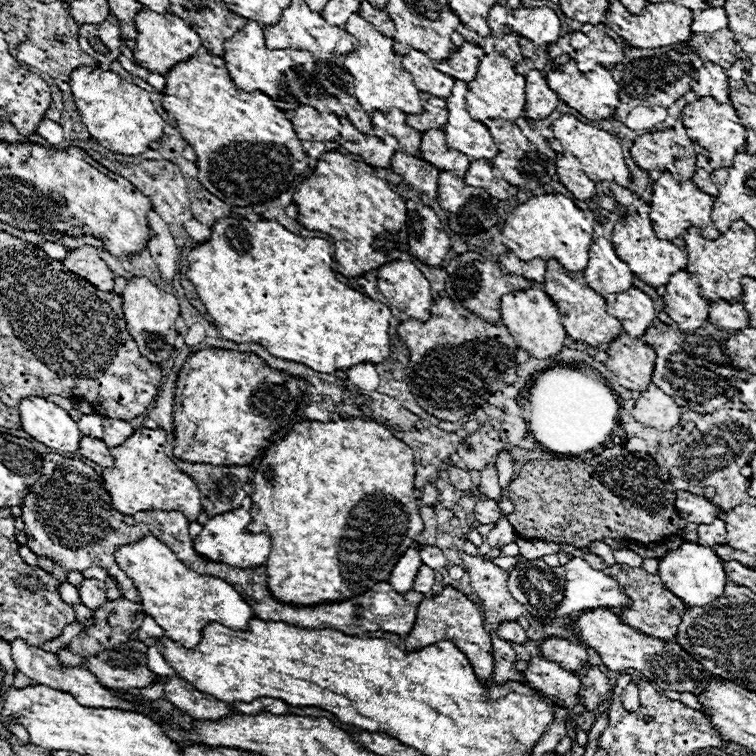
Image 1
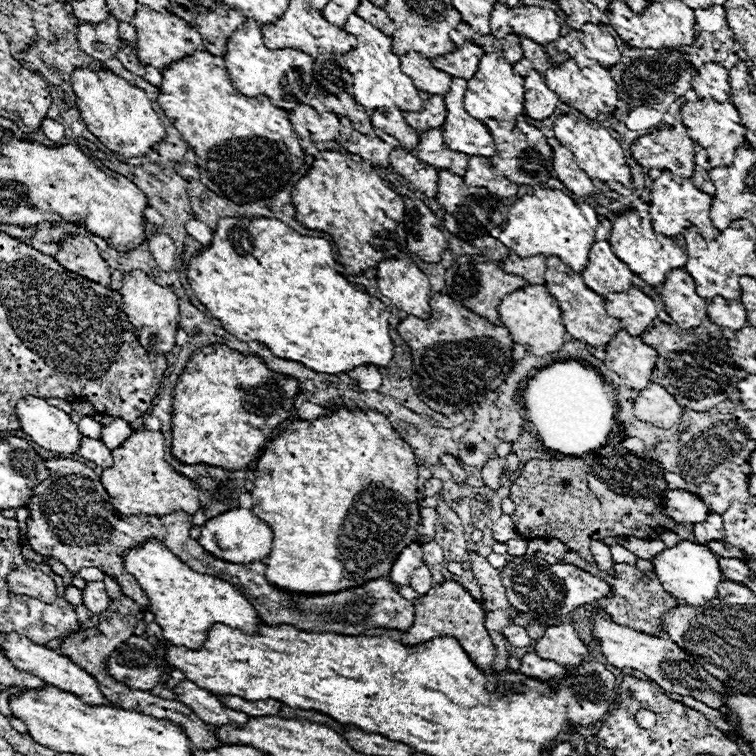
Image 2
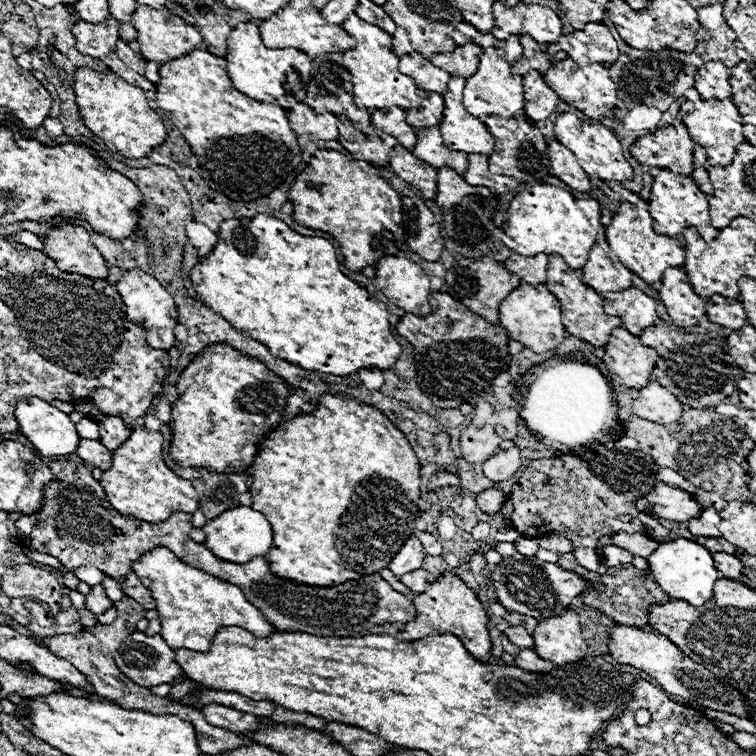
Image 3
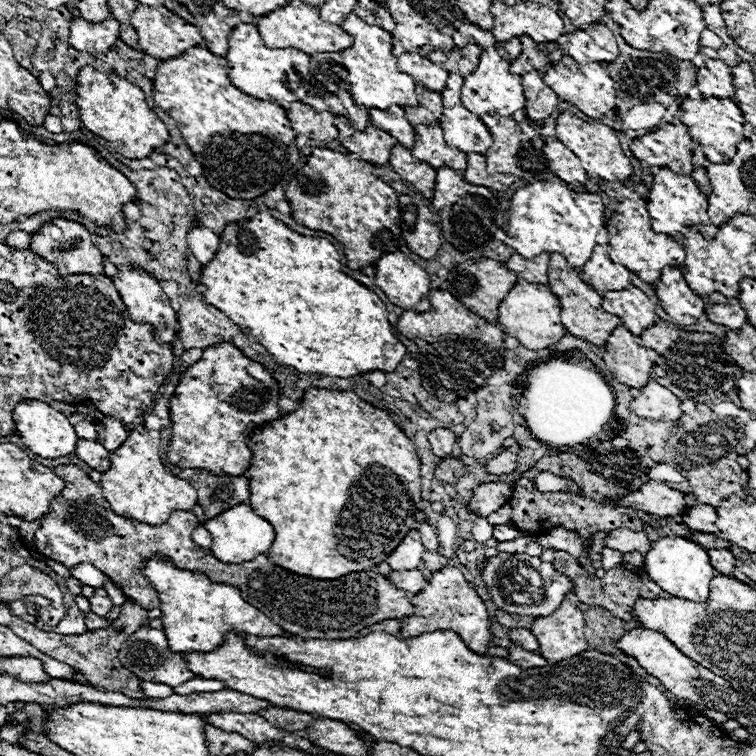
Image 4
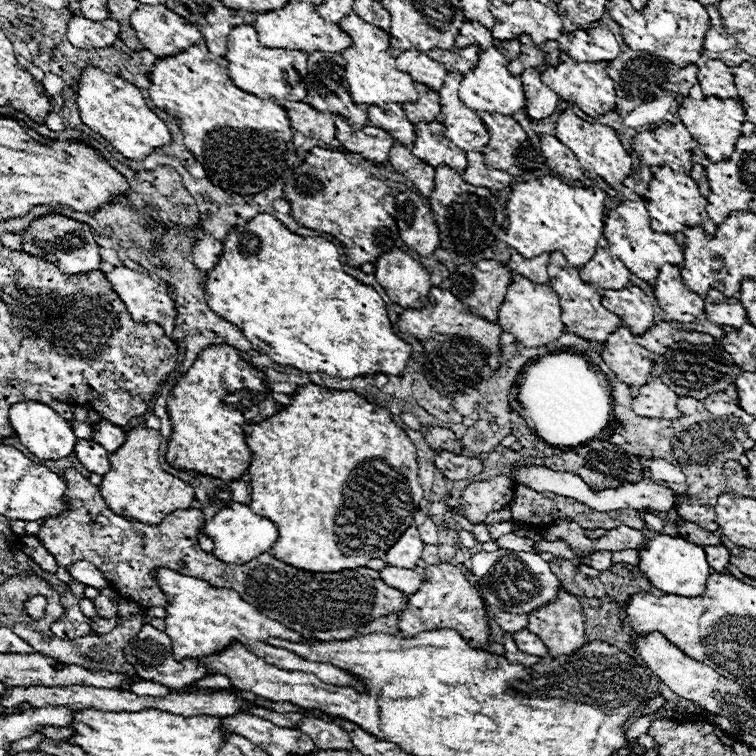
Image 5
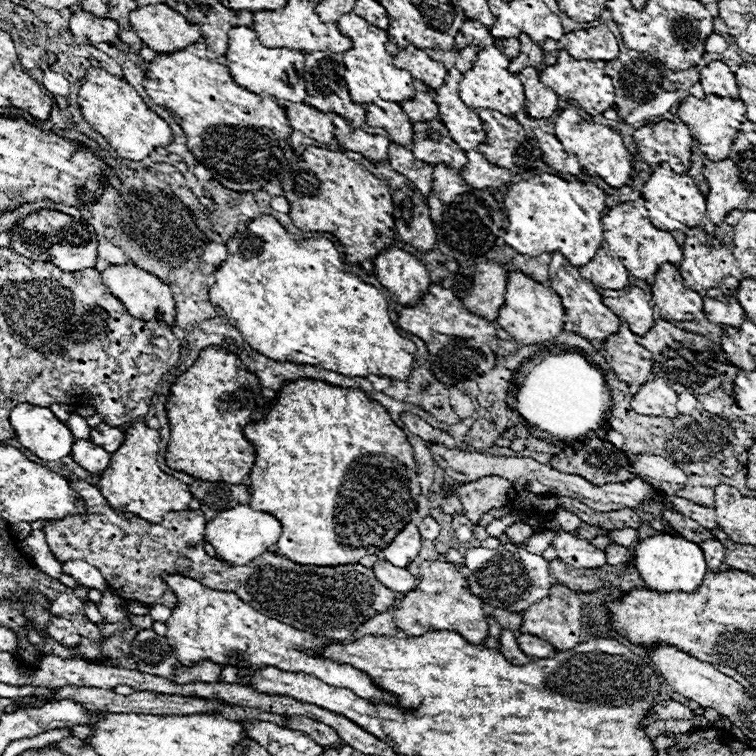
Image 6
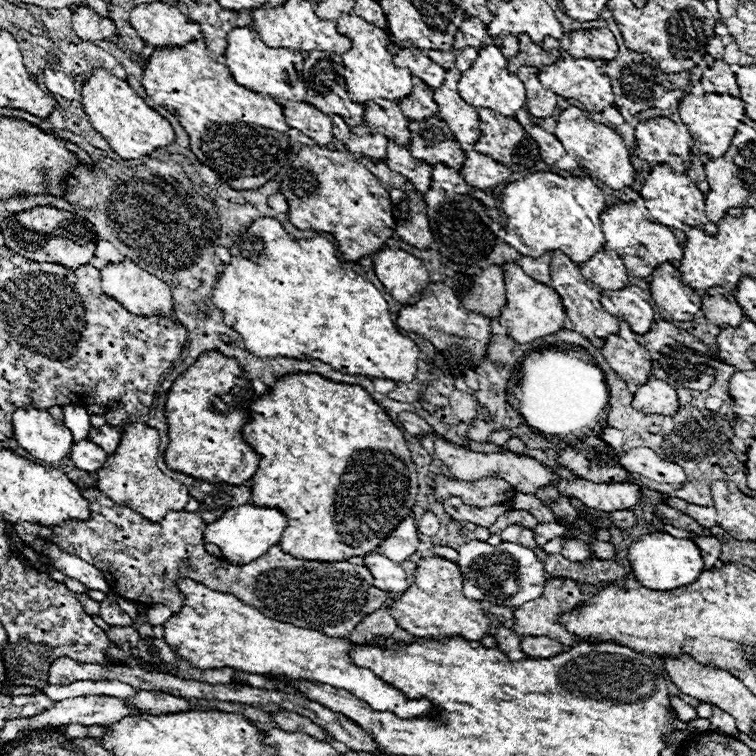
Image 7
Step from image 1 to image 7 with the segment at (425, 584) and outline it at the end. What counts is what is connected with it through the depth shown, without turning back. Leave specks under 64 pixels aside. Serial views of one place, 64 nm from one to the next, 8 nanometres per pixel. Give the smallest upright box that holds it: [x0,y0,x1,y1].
[364,554,410,594]

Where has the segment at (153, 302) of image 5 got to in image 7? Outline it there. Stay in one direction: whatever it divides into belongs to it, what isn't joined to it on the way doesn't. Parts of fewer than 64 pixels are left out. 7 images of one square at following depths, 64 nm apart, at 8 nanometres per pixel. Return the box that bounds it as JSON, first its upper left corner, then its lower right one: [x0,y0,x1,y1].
[100,260,174,318]

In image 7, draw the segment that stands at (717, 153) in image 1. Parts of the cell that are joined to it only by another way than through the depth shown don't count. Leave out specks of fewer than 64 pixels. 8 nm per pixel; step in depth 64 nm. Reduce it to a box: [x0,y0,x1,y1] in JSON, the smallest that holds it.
[678,94,750,158]

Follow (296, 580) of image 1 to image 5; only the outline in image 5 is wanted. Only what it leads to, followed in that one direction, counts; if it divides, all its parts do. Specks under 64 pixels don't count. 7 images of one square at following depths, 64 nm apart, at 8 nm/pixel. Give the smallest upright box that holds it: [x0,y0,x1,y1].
[246,384,422,572]

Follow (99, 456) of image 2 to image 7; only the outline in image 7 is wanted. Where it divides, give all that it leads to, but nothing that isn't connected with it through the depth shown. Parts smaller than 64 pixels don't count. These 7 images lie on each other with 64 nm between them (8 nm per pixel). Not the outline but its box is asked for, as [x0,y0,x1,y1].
[70,440,108,472]

